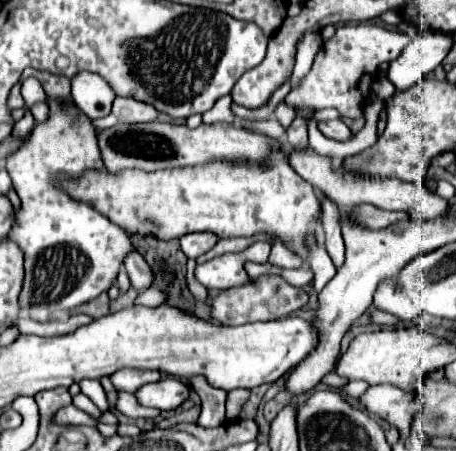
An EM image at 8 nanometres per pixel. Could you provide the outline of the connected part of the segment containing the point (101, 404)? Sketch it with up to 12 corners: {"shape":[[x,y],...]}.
{"shape":[[81,380],[81,392],[99,410],[109,410],[99,380]]}

